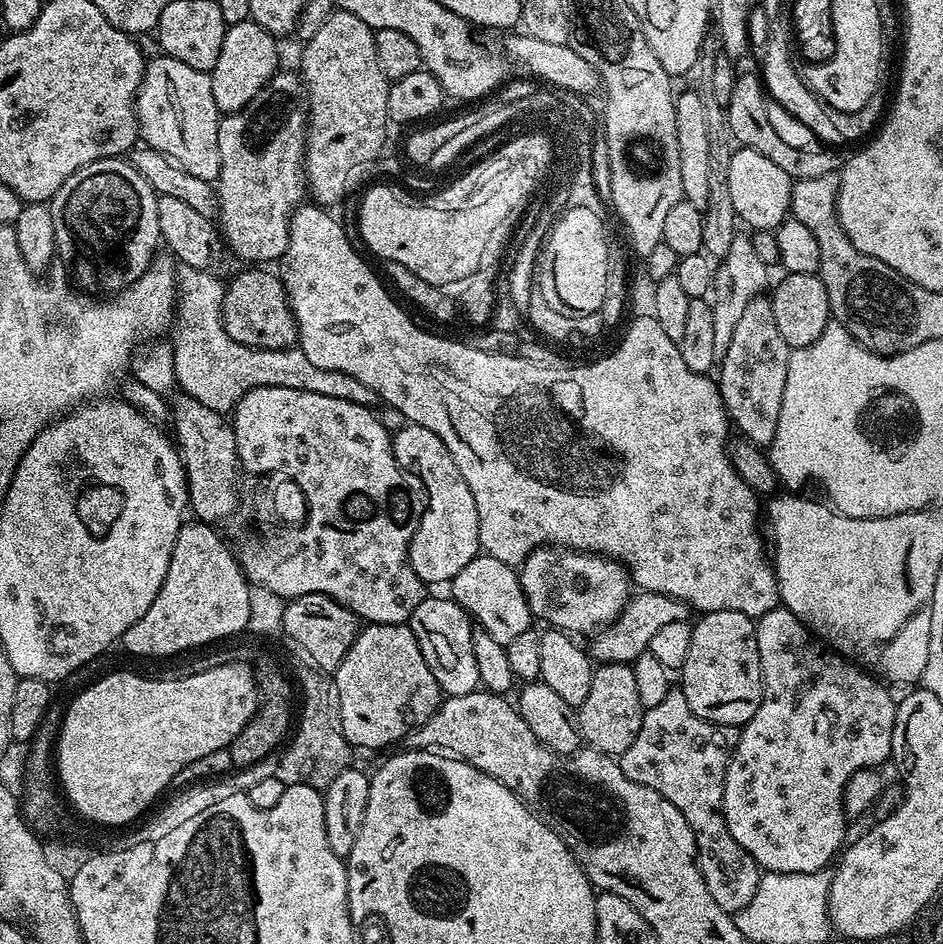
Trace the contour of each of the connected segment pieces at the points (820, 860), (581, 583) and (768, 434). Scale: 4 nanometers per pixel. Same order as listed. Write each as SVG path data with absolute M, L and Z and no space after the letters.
M777 606L774 610L759 616L755 621L755 626L762 678L764 679L764 697L754 714L754 718L750 718L747 724L739 729L740 737L728 763L726 778L724 779L726 826L730 830L730 834L734 834L734 842L738 842L738 846L742 846L742 850L746 850L746 854L750 854L750 858L754 858L754 862L759 864L764 872L781 872L782 874L822 872L837 859L838 853L846 844L844 831L847 830L849 821L845 815L843 792L847 780L856 771L863 768L879 769L880 763L888 755L890 757L893 755L892 735L894 734L897 701L894 696L892 700L891 694L887 692L889 689L877 677L825 647L817 637L805 628L802 621L790 609Z
M545 546L532 551L519 565L518 571L533 617L569 634L592 634L601 626L613 623L619 619L621 610L630 599L628 569L620 561L610 560L607 556Z
M762 294L756 296L747 304L734 328L730 347L720 361L718 383L731 423L738 426L746 440L757 446L771 444L777 430L790 352L791 348L775 325L771 299Z

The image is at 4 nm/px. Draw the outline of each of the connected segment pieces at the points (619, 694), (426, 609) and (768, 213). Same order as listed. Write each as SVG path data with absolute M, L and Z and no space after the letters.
M600 664L593 667L586 702L582 702L576 717L580 723L583 743L587 747L596 748L613 758L630 750L630 742L638 738L644 717L644 707L638 698L638 686L634 686L632 664Z
M425 595L424 600L418 602L407 625L412 629L422 650L422 658L426 658L426 666L430 666L430 674L434 674L441 693L445 697L470 694L477 691L480 684L478 662L474 659L474 621L462 605L447 595L444 596Z
M737 147L730 158L730 199L734 202L737 217L743 223L745 220L749 229L774 230L782 221L789 219L793 183L782 166L774 166L766 154L758 154L758 150L753 148Z

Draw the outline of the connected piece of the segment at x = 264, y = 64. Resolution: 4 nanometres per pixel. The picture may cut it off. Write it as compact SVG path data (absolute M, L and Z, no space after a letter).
M251 19L228 25L226 34L222 38L222 50L218 54L218 62L212 67L210 73L214 86L214 102L220 108L221 113L227 114L242 110L242 106L250 103L254 94L258 94L258 90L262 90L262 86L266 86L270 78L276 75L281 67L280 52L276 49L276 44L278 44L277 37L262 30L262 26L258 26Z

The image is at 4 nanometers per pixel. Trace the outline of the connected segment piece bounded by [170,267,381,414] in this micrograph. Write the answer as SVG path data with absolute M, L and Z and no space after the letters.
M181 267L178 272L178 299L174 313L176 337L170 341L170 347L176 384L183 395L192 396L202 402L202 406L210 406L210 410L225 414L231 413L251 388L262 386L310 390L330 398L346 398L371 409L381 403L380 396L370 386L358 382L358 378L350 378L350 374L342 374L342 370L322 370L314 366L299 346L266 350L234 342L234 338L226 334L220 313L225 285L212 276L215 275L211 271L203 272L197 268Z

